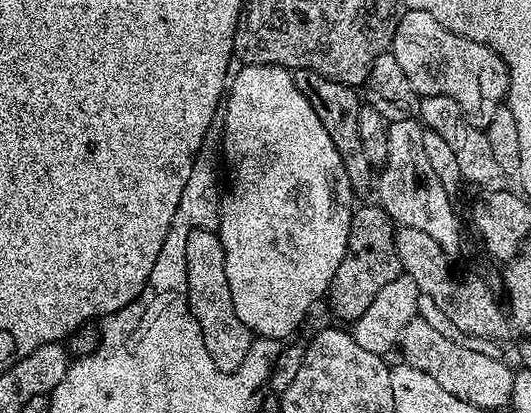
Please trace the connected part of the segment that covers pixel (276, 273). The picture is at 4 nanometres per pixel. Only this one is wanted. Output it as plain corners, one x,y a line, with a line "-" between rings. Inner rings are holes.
244,65
239,68
241,71
231,76
230,86
226,91
226,102
222,107
222,119
224,115
224,159
228,162
228,171
232,174
232,184
229,185
228,191
226,187
226,194
223,196
220,204
220,225
218,228
219,237
224,241
224,248
226,248
226,261
228,264
228,278
231,279
230,297
234,297
234,313
238,313
238,321
242,321
242,325
246,325
248,330
252,332
253,336
261,339
278,339
281,341
287,340
287,335
292,335
300,327
300,322
308,315
308,310
315,305
316,302
323,300
328,293
328,286
332,284
334,273
338,273
338,265
342,265
342,257
346,253
346,245
348,244
348,234
350,233
350,221
352,220
352,213
354,210
354,192
350,185
350,177
346,177
346,165
342,161
342,157
338,153
338,149
334,145
334,141
330,141
330,133
326,133
326,129
322,129
322,121
318,121
318,113
314,113
310,101
306,101
306,97
302,97
302,89
298,89
296,84
296,77
293,72
289,71
287,67
271,67
270,65

